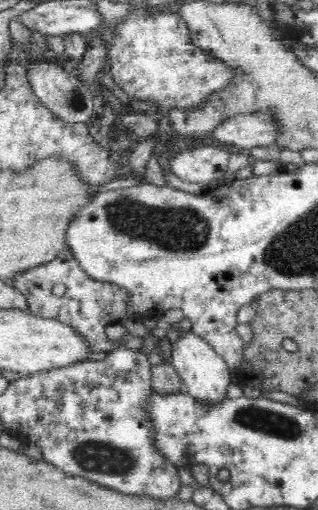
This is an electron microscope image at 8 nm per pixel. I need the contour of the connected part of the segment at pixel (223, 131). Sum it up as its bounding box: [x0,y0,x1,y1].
[209,113,276,150]

